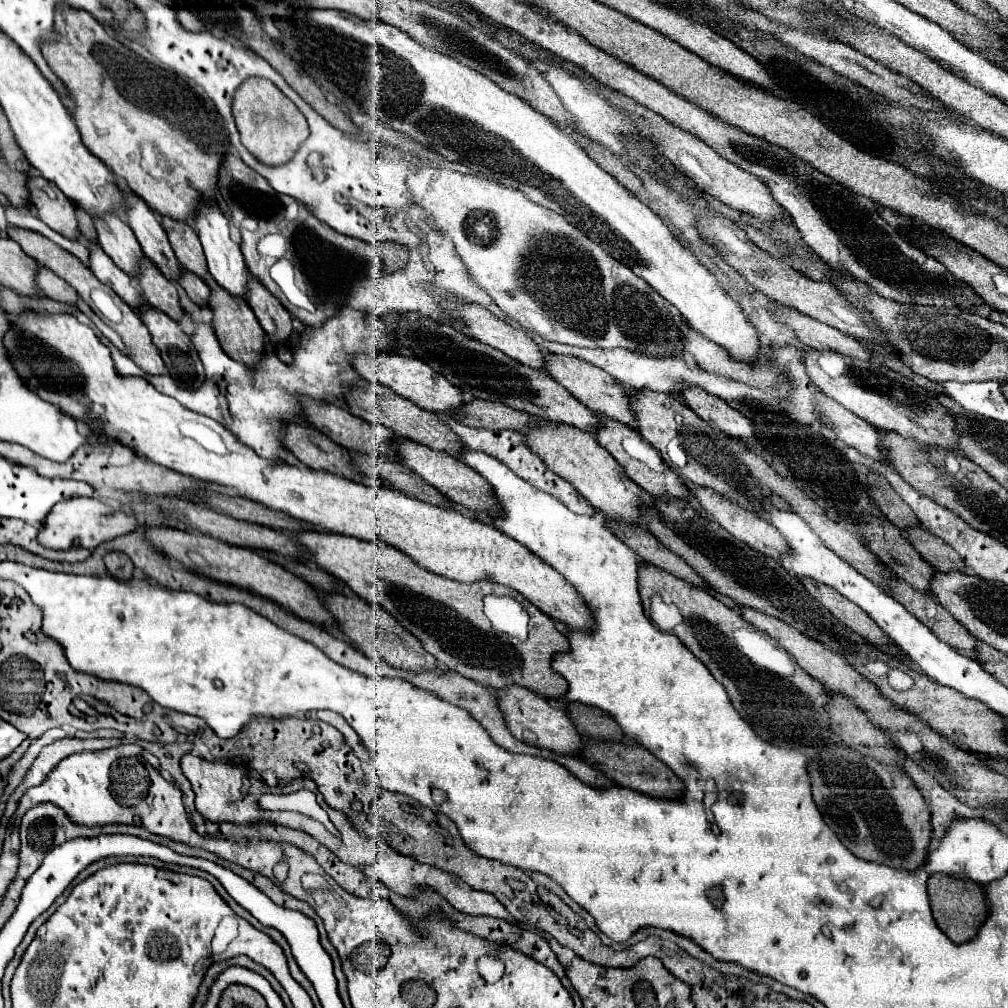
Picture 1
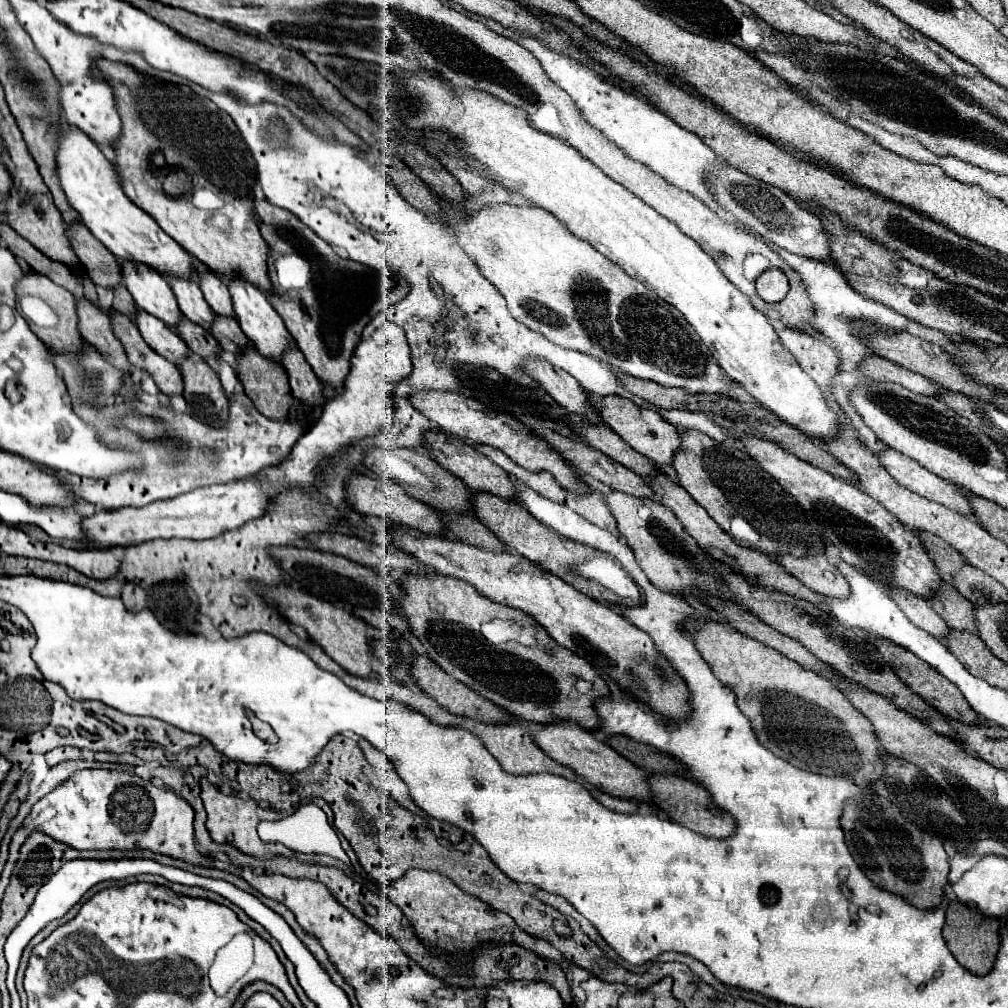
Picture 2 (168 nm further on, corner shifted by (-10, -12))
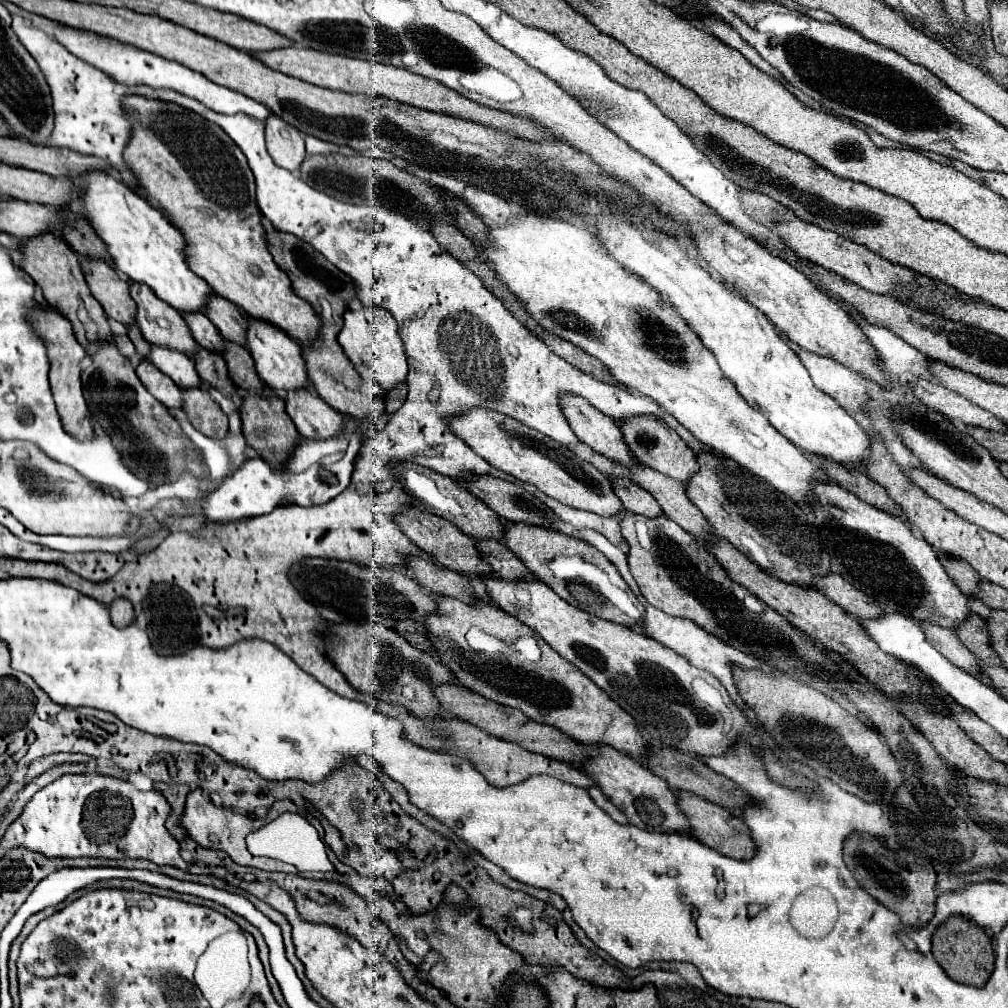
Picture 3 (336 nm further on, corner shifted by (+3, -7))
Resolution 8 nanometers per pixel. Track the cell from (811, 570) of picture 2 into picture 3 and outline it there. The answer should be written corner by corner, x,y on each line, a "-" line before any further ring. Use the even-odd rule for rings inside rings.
838,573
822,575
822,579
814,577
814,587
818,591
822,591
822,595
826,595
830,601
840,605
844,611
848,611
854,617
872,619
874,615
878,615
876,601
872,601
868,595
864,595
862,591
852,587

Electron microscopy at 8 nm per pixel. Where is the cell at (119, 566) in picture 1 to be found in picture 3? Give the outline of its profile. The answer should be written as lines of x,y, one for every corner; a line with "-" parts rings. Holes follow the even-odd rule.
118,597
114,599
114,603
110,605
110,617
112,617
112,623
116,625
126,625
134,619
134,607
128,599
124,597

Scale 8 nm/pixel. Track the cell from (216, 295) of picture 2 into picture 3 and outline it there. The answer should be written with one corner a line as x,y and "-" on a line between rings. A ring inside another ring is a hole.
212,291
208,295
206,317
218,327
224,339
234,339
236,343
244,343
246,347
246,319
234,303

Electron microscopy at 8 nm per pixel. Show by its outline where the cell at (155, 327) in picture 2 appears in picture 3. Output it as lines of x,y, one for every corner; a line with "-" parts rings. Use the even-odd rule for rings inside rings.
150,343
150,357
148,359
162,373
166,373
176,385
180,385
180,387
200,385
200,377
194,369
194,363
184,353
180,353
176,349
170,349
170,347

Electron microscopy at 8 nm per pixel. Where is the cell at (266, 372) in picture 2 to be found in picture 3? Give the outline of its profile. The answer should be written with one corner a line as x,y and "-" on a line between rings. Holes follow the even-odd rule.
262,387
262,393
246,391
246,397
240,407
240,417
242,417
242,429
246,439
250,439
250,445
264,457
270,459
270,463
282,463
286,459
284,455
290,455
290,447
298,443
298,431
296,425
292,423
290,415
284,409
284,399
276,395
272,387
-
256,429
264,429
264,435
260,437

